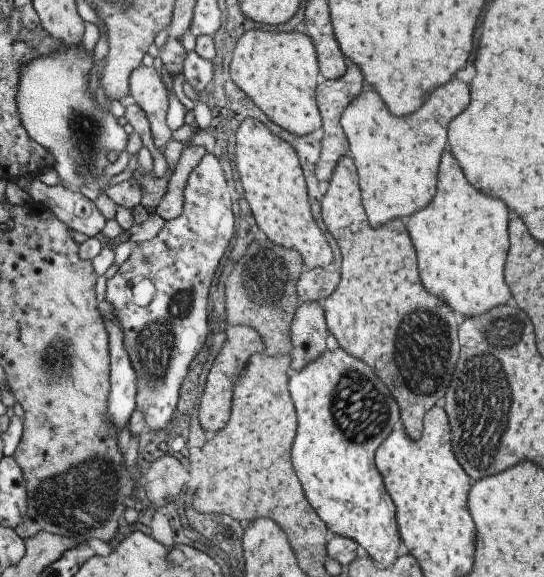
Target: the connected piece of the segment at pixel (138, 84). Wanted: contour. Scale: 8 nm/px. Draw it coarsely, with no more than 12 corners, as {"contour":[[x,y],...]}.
{"contour":[[153,66],[128,78],[128,94],[147,116],[153,146],[172,138],[167,92]]}

